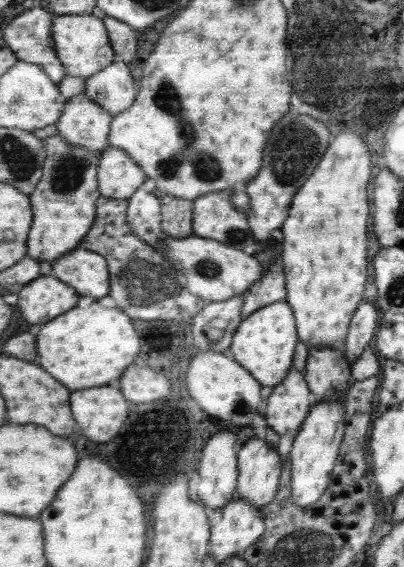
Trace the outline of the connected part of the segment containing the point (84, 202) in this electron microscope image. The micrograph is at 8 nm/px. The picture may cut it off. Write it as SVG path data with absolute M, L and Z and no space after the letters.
M61 134L43 138L47 158L43 162L43 176L28 195L33 210L33 226L27 240L27 256L41 262L53 263L79 247L95 220L96 202L100 198L97 169L101 152L91 152L71 146Z

